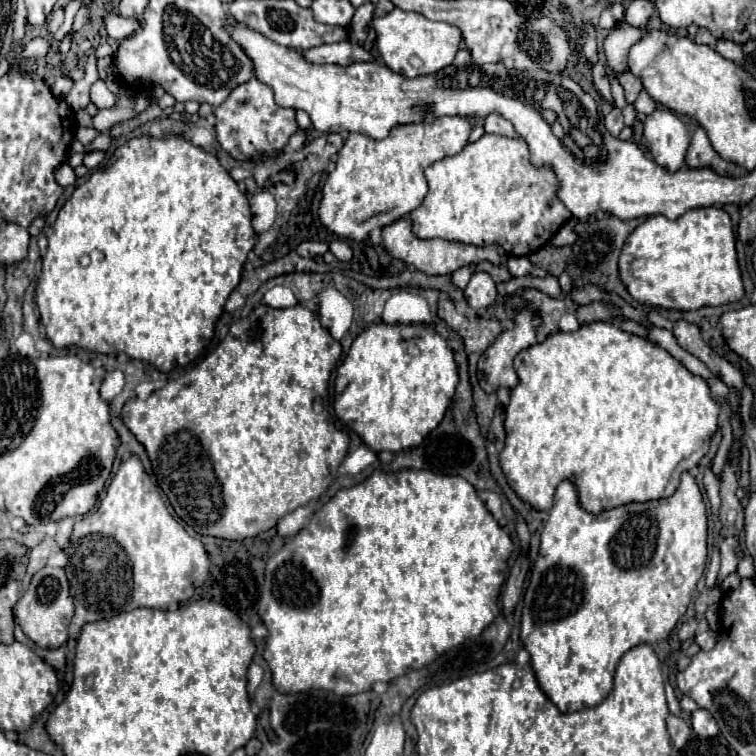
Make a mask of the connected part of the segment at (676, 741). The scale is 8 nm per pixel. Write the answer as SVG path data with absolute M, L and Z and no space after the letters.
M669 715L669 717L667 717L667 729L669 729L669 735L671 735L671 739L673 739L673 745L675 745L677 749L683 749L683 745L689 741L689 735L691 735L689 725L687 725L681 717Z

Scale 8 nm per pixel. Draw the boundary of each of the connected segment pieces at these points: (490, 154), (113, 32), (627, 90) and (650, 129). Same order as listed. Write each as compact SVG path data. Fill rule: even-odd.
M485 133L479 141L467 143L461 153L445 157L427 167L425 177L429 183L429 193L421 207L407 215L413 225L413 235L419 239L439 237L445 241L457 241L475 247L501 245L509 255L523 257L543 247L561 229L561 225L571 219L567 207L555 197L559 185L555 173L547 167L535 169L529 161L527 143L519 137L507 139L501 135Z
M107 3L107 15L105 15L103 23L105 23L107 35L113 37L113 39L117 39L117 41L129 37L129 35L139 27L135 19L123 19L123 17L119 17L119 15L113 11L113 5L111 5L111 3Z
M629 71L623 72L623 81L621 83L624 89L624 96L627 102L634 102L643 89L640 79L636 79Z
M655 109L644 122L644 139L647 147L663 169L679 171L685 165L689 147L689 131L681 119L669 109Z

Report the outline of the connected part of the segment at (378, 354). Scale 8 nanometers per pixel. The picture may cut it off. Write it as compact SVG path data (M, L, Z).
M369 325L337 367L333 409L371 451L415 449L441 423L459 381L453 351L433 327Z

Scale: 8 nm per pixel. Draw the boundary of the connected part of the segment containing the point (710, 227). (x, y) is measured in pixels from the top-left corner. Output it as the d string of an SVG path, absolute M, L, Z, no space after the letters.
M721 207L691 209L675 221L653 215L627 237L619 257L619 279L641 305L695 311L735 303L743 297L735 235L729 215Z

